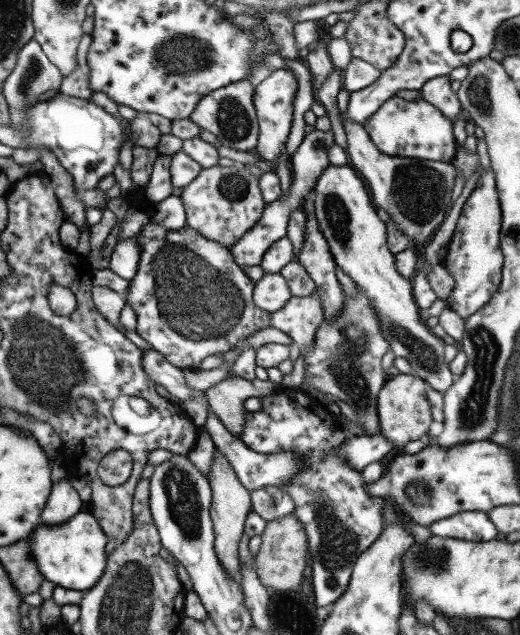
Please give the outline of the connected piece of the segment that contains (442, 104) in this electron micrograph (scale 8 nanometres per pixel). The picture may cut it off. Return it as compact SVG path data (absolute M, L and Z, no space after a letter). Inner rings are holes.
M437 77L428 80L418 92L422 100L436 106L444 116L456 118L461 111L461 106L456 93L450 89L450 84L447 77Z

